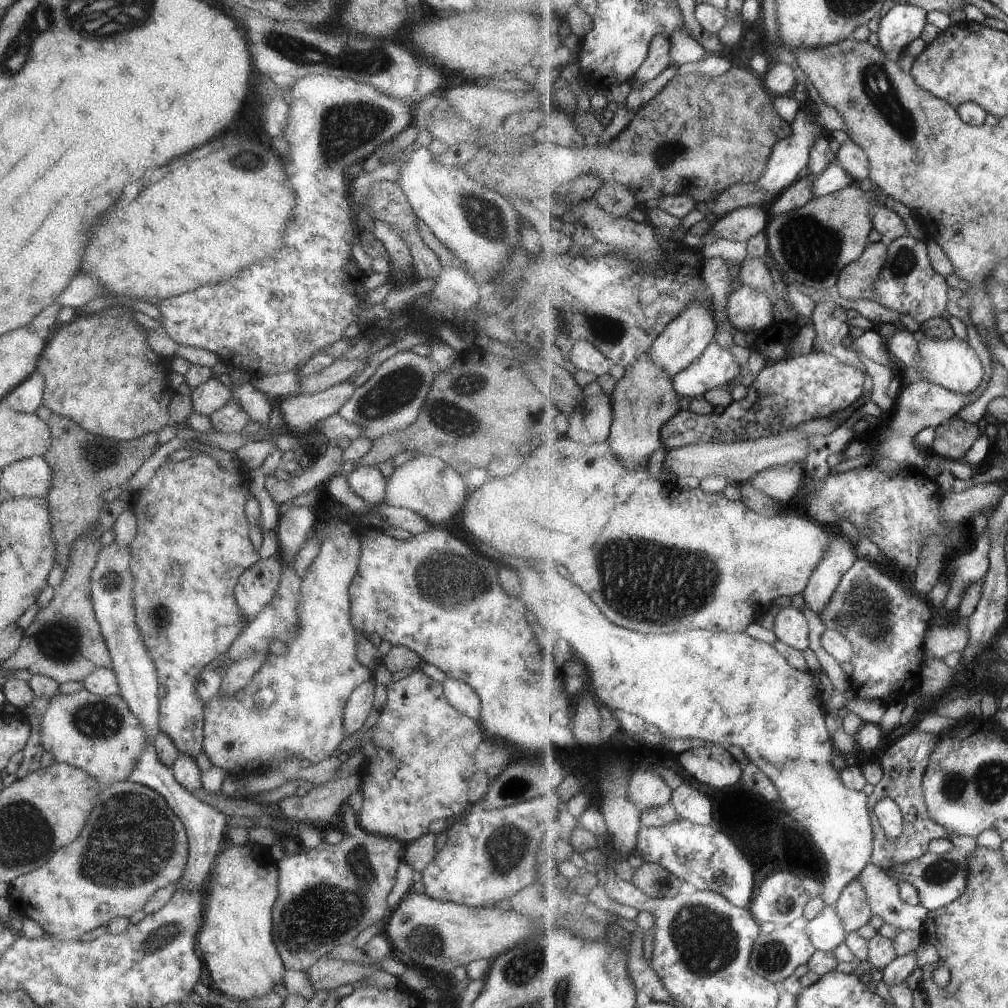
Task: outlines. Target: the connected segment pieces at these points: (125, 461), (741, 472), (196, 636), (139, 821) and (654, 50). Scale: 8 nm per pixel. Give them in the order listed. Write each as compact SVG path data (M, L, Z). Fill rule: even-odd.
M53 413L47 418L46 424L49 428L50 446L42 458L52 470L53 482L43 498L48 505L51 534L55 540L54 561L65 569L73 540L95 526L97 514L104 502L101 494L129 481L143 462L153 455L159 444L156 432L149 432L123 443L91 436L69 418Z
M787 432L761 439L740 440L740 441L699 441L698 443L675 448L668 452L664 467L673 472L677 477L693 476L699 480L707 476L723 476L731 483L752 481L752 479L762 472L779 466L779 464L801 464L805 462L809 454L809 436L805 432ZM791 436L793 436L793 446L791 446Z
M201 447L185 460L161 463L149 482L133 495L129 508L136 518L136 534L128 547L133 622L153 662L157 684L165 690L165 696L159 699L157 724L159 731L171 738L178 752L194 760L202 750L204 705L193 690L195 676L225 652L248 624L239 614L233 596L239 576L258 560L245 518L247 486L243 484L243 476L247 476L243 470L227 472L221 468Z
M123 780L95 794L95 806L91 808L79 836L55 850L53 856L41 866L17 876L8 884L6 899L11 911L17 913L21 920L24 917L35 920L45 936L61 942L79 940L83 934L107 924L115 917L128 917L141 910L158 888L175 883L182 876L187 856L188 845L183 826L165 800L145 786Z
M657 34L653 38L648 60L645 60L643 66L637 70L636 76L630 80L631 88L640 90L645 96L647 93L643 84L657 78L663 70L671 66L675 66L671 58L671 38L667 34Z

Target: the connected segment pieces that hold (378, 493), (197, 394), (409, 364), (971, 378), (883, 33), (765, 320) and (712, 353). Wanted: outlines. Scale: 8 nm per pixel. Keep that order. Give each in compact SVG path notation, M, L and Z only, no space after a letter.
M375 466L355 467L345 478L349 491L374 506L383 503L387 478Z
M214 376L190 391L191 410L199 416L211 416L229 399L230 390Z
M411 351L397 352L381 362L375 372L359 388L355 388L339 408L339 417L359 426L360 437L369 441L379 438L381 434L401 431L419 415L435 371L438 371L438 364L428 357L415 355Z
M926 331L924 339L919 342L919 352L921 352L921 360L917 362L917 366L915 368L904 366L902 369L901 374L907 385L917 381L927 381L952 392L971 394L981 386L981 382L985 378L987 368L983 368L979 354L965 340L961 340L955 335L950 340L941 340L931 338Z
M897 3L880 20L876 31L879 47L890 57L903 53L911 42L922 37L927 27L927 10Z
M740 284L727 304L727 320L734 332L763 332L775 323L773 304L767 292Z
M715 341L700 359L695 360L683 372L675 374L673 383L681 396L699 399L709 390L735 380L741 374L739 371L745 370L745 366L739 364L729 350Z

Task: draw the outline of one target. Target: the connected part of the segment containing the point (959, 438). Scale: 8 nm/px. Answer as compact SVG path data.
M960 418L953 419L946 426L936 429L937 439L931 454L940 460L965 463L967 452L981 438L983 428L978 424L966 422Z

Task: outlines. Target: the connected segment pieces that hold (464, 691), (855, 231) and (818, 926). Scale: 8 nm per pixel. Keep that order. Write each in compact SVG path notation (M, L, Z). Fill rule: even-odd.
M445 676L441 680L441 688L444 700L456 712L476 721L480 710L480 701L465 682Z
M854 181L829 197L816 198L804 208L771 218L765 236L768 255L787 281L823 291L836 286L841 270L861 258L873 230L873 200L867 189Z
M827 906L811 924L809 924L811 938L818 951L835 950L837 946L846 944L850 934L845 928L843 920L839 918L835 906Z

